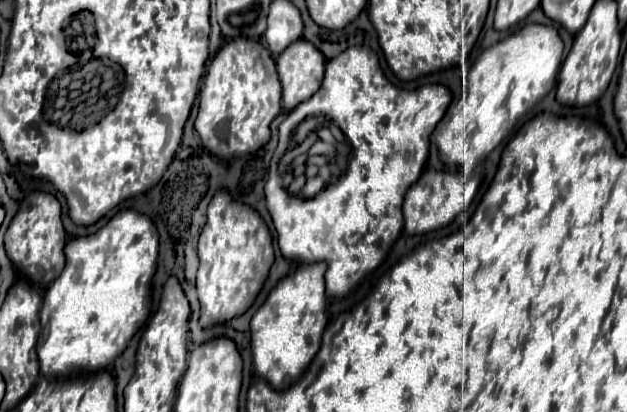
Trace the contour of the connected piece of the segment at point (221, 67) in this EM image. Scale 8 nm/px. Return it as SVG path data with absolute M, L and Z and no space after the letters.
M227 40L211 60L199 90L195 130L211 154L229 158L255 152L269 140L269 124L281 112L275 60L259 40Z

